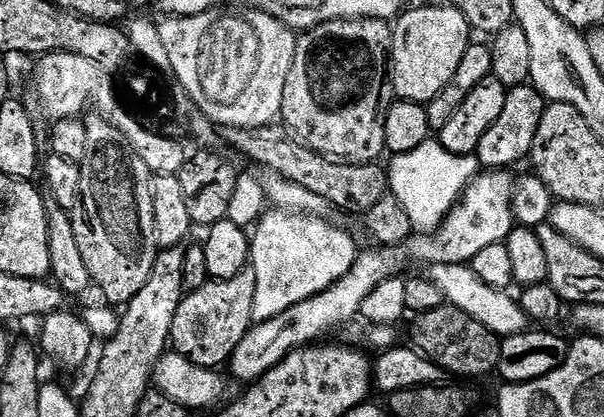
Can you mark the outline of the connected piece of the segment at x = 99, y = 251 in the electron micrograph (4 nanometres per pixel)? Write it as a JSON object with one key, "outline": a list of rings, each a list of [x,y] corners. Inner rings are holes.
{"outline":[[[100,116],[86,117],[87,156],[80,162],[81,205],[71,212],[75,241],[79,244],[79,252],[83,255],[83,264],[87,264],[87,272],[94,287],[101,289],[105,302],[121,308],[130,302],[147,284],[147,276],[151,276],[151,268],[155,268],[155,260],[159,247],[155,240],[155,208],[151,204],[154,175],[149,173],[147,164],[143,164],[140,156],[133,151],[133,146],[125,139],[119,128],[111,125],[106,118]]]}

